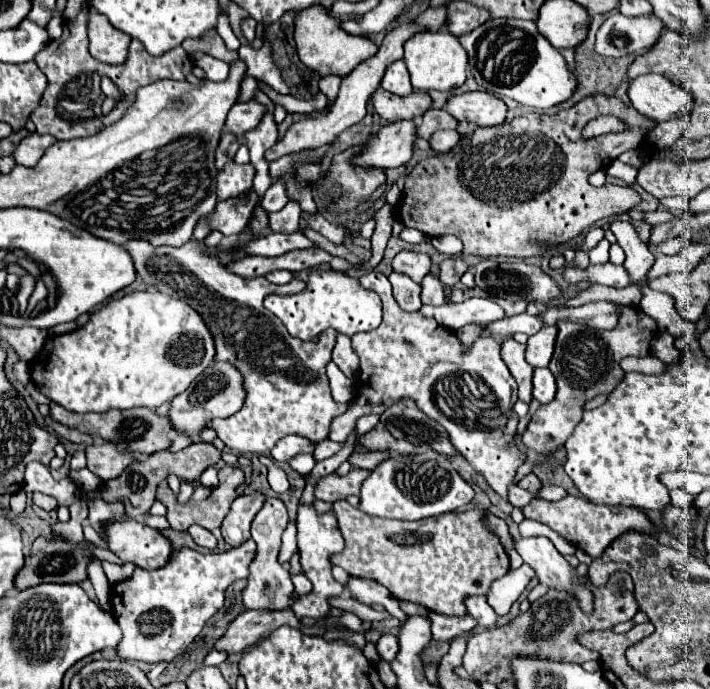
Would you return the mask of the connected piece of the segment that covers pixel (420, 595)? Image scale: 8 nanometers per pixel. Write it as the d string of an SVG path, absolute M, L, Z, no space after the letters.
M347 500L335 502L333 510L337 514L339 528L345 538L345 548L339 554L333 554L333 558L329 558L331 564L341 566L349 576L375 580L383 584L393 594L393 598L411 600L415 604L425 606L431 612L445 616L467 614L463 600L473 594L487 594L491 582L505 576L509 570L509 558L499 538L493 532L489 532L489 528L483 524L487 512L481 508L473 508L465 512L447 512L417 522L373 518L359 508L353 508Z

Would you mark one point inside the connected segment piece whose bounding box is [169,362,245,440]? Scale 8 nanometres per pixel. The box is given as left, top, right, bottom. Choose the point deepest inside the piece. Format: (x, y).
(219, 392)

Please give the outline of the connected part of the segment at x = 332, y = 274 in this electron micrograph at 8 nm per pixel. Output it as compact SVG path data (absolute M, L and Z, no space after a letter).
M315 270L311 274L323 274L321 278L309 278L305 290L291 296L267 296L265 306L285 324L291 336L301 340L311 340L327 328L353 336L357 332L373 330L381 324L381 300L375 292L363 288L357 278L335 272L335 270Z

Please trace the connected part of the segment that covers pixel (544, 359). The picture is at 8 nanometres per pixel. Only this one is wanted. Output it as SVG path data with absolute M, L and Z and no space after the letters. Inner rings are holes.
M543 326L537 334L529 336L525 358L533 368L549 364L551 354L553 354L553 346L555 346L555 338L557 338L555 326Z

